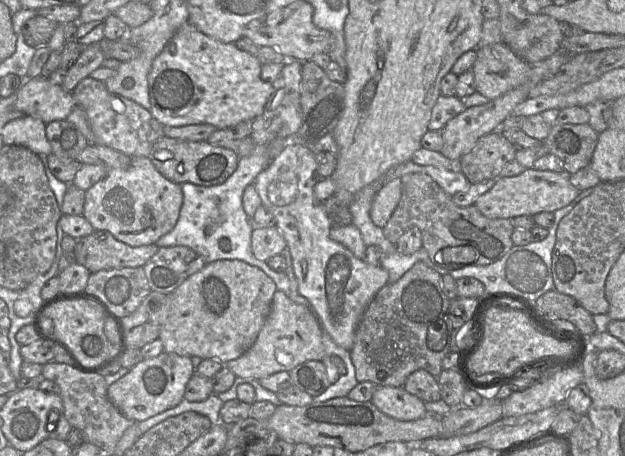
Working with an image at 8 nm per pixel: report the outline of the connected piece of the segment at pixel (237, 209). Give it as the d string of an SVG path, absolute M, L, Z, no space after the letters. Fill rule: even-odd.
M267 144L256 145L253 152L239 158L238 166L233 174L222 184L213 186L199 186L192 183L181 183L183 204L179 218L174 228L160 237L155 243L159 248L169 246L186 246L197 252L209 264L216 260L241 260L260 268L269 276L278 290L288 297L290 281L285 272L272 270L265 261L258 260L251 249L252 231L256 227L249 221L242 205L242 196L245 188L253 184L257 175L263 171L272 160L269 160ZM213 226L213 232L205 234L205 227Z

